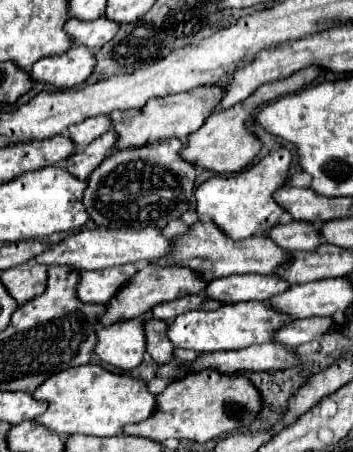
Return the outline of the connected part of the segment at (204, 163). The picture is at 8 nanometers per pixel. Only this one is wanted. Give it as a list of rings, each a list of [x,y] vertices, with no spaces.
[[[304,68],[304,70],[298,70],[294,76],[288,76],[284,80],[278,80],[278,82],[270,82],[270,84],[264,84],[262,88],[258,88],[252,96],[248,96],[246,100],[234,104],[234,108],[228,108],[228,110],[216,110],[212,112],[206,122],[202,124],[200,130],[196,130],[194,134],[188,136],[186,140],[186,148],[182,150],[182,156],[188,160],[188,162],[194,162],[198,164],[200,168],[204,170],[210,170],[210,172],[238,172],[238,170],[244,170],[260,152],[262,148],[262,140],[248,130],[248,122],[252,120],[252,114],[256,108],[260,108],[262,104],[270,102],[270,100],[276,100],[276,98],[282,98],[286,94],[292,94],[292,92],[298,92],[302,90],[304,86],[308,86],[312,80],[316,80],[322,72],[322,68]]]

